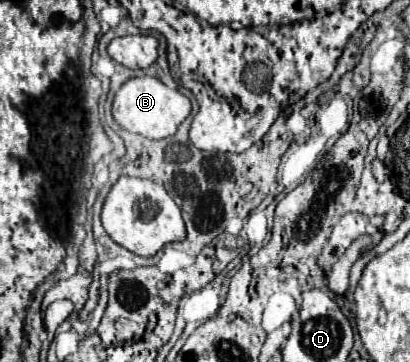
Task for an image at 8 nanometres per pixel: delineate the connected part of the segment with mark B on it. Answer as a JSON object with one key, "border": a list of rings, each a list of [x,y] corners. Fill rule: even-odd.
{"border":[[[137,76],[127,80],[115,94],[113,100],[113,118],[115,122],[135,134],[141,134],[151,140],[167,138],[175,134],[177,126],[189,116],[191,102],[179,90],[171,90],[159,78],[153,76]]]}

